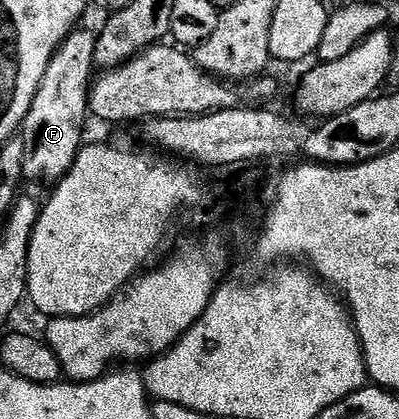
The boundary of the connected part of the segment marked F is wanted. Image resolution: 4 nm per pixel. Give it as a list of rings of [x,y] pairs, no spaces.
[[[75,29],[59,45],[57,52],[51,57],[51,65],[47,65],[47,73],[43,73],[43,81],[39,85],[39,93],[31,101],[31,109],[27,113],[20,139],[25,143],[24,178],[38,179],[41,183],[56,184],[71,169],[83,146],[81,130],[85,127],[85,119],[89,114],[89,89],[95,78],[95,45],[97,36],[91,30]]]

